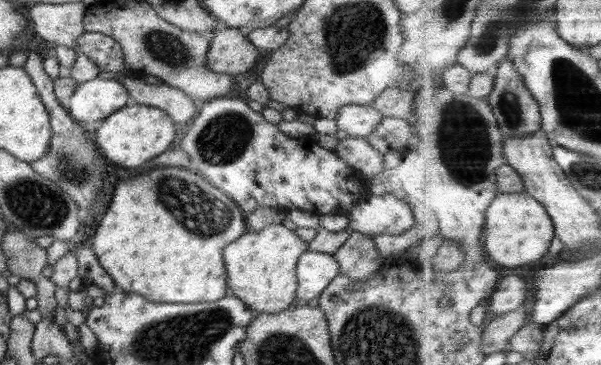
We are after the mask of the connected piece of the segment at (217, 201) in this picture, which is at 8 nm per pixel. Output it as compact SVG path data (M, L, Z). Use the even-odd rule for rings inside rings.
M161 167L133 181L117 183L109 209L95 231L93 251L124 292L138 293L149 301L167 301L170 304L214 302L230 294L223 249L246 230L245 214L226 193L207 183L200 174Z

